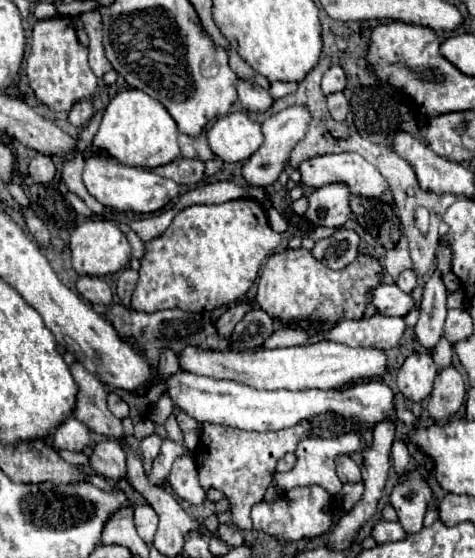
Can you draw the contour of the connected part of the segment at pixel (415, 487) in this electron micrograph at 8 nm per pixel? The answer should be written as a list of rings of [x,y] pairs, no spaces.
[[[410,470],[404,476],[400,476],[390,494],[390,504],[398,512],[398,522],[410,534],[420,532],[430,502],[432,488],[422,478],[420,470]]]

